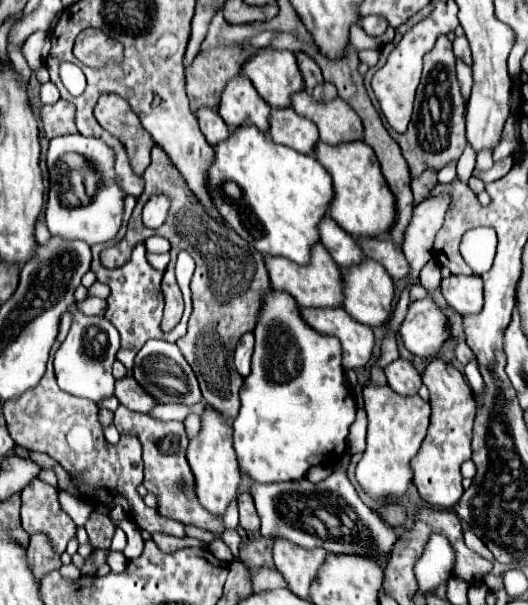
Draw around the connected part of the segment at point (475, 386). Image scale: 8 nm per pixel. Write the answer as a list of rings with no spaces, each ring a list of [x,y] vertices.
[[[472,359],[472,361],[466,365],[464,373],[466,373],[466,379],[468,379],[472,391],[474,391],[474,393],[482,391],[484,385],[482,385],[482,375],[480,375],[480,371],[478,371],[478,361],[476,361],[476,359]]]

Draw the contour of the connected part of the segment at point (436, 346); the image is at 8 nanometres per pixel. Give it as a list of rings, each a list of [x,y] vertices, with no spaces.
[[[432,299],[412,301],[406,319],[400,325],[400,337],[406,349],[418,357],[434,357],[448,339],[448,319]]]

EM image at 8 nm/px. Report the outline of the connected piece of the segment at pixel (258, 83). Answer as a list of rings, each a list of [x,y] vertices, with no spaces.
[[[258,49],[242,71],[270,107],[288,107],[290,95],[304,87],[296,57],[286,49]]]

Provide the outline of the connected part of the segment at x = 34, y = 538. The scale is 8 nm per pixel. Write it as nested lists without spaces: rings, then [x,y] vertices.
[[[42,533],[30,535],[28,557],[30,557],[30,565],[32,565],[32,571],[34,571],[36,579],[42,579],[42,575],[46,575],[48,571],[62,567],[60,555],[52,551],[48,535],[42,535]]]

